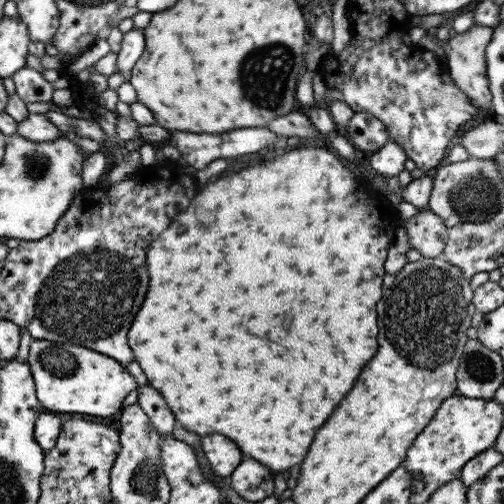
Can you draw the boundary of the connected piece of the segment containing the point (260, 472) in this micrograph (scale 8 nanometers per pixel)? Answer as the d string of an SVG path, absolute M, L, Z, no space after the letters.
M244 460L228 477L231 487L248 502L258 502L274 492L274 472L256 460Z

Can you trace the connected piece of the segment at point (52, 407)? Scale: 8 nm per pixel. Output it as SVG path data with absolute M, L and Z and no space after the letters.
M33 339L26 365L31 370L37 400L54 414L82 414L108 418L124 407L124 398L138 388L125 366L110 356L74 344Z

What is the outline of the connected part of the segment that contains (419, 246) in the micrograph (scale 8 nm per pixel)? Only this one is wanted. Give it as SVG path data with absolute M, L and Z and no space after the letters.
M430 210L419 211L414 217L411 217L404 226L410 237L411 248L420 252L422 257L436 258L442 254L447 243L447 228L444 221Z

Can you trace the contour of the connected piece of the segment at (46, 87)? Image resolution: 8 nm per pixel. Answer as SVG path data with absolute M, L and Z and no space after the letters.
M24 67L14 72L12 77L16 86L15 93L24 102L50 102L54 87L40 72Z

